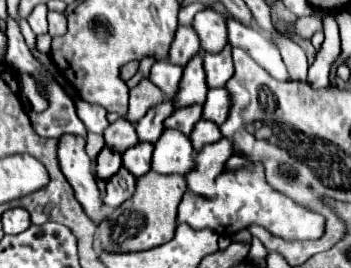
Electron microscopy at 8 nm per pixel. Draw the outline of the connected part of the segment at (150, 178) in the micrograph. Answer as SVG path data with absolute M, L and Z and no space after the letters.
M148 171L146 175L142 175L142 179L138 179L132 199L116 207L98 225L98 245L104 251L142 251L170 241L176 231L176 211L184 191L186 191L184 175L158 175L156 171Z

